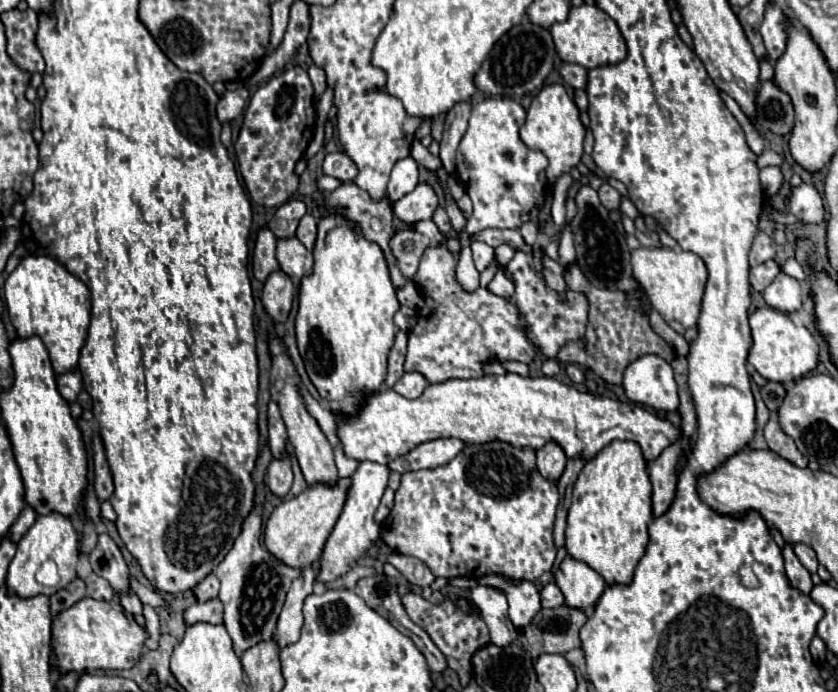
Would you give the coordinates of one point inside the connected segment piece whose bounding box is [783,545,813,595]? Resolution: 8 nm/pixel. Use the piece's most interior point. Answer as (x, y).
(800, 579)

